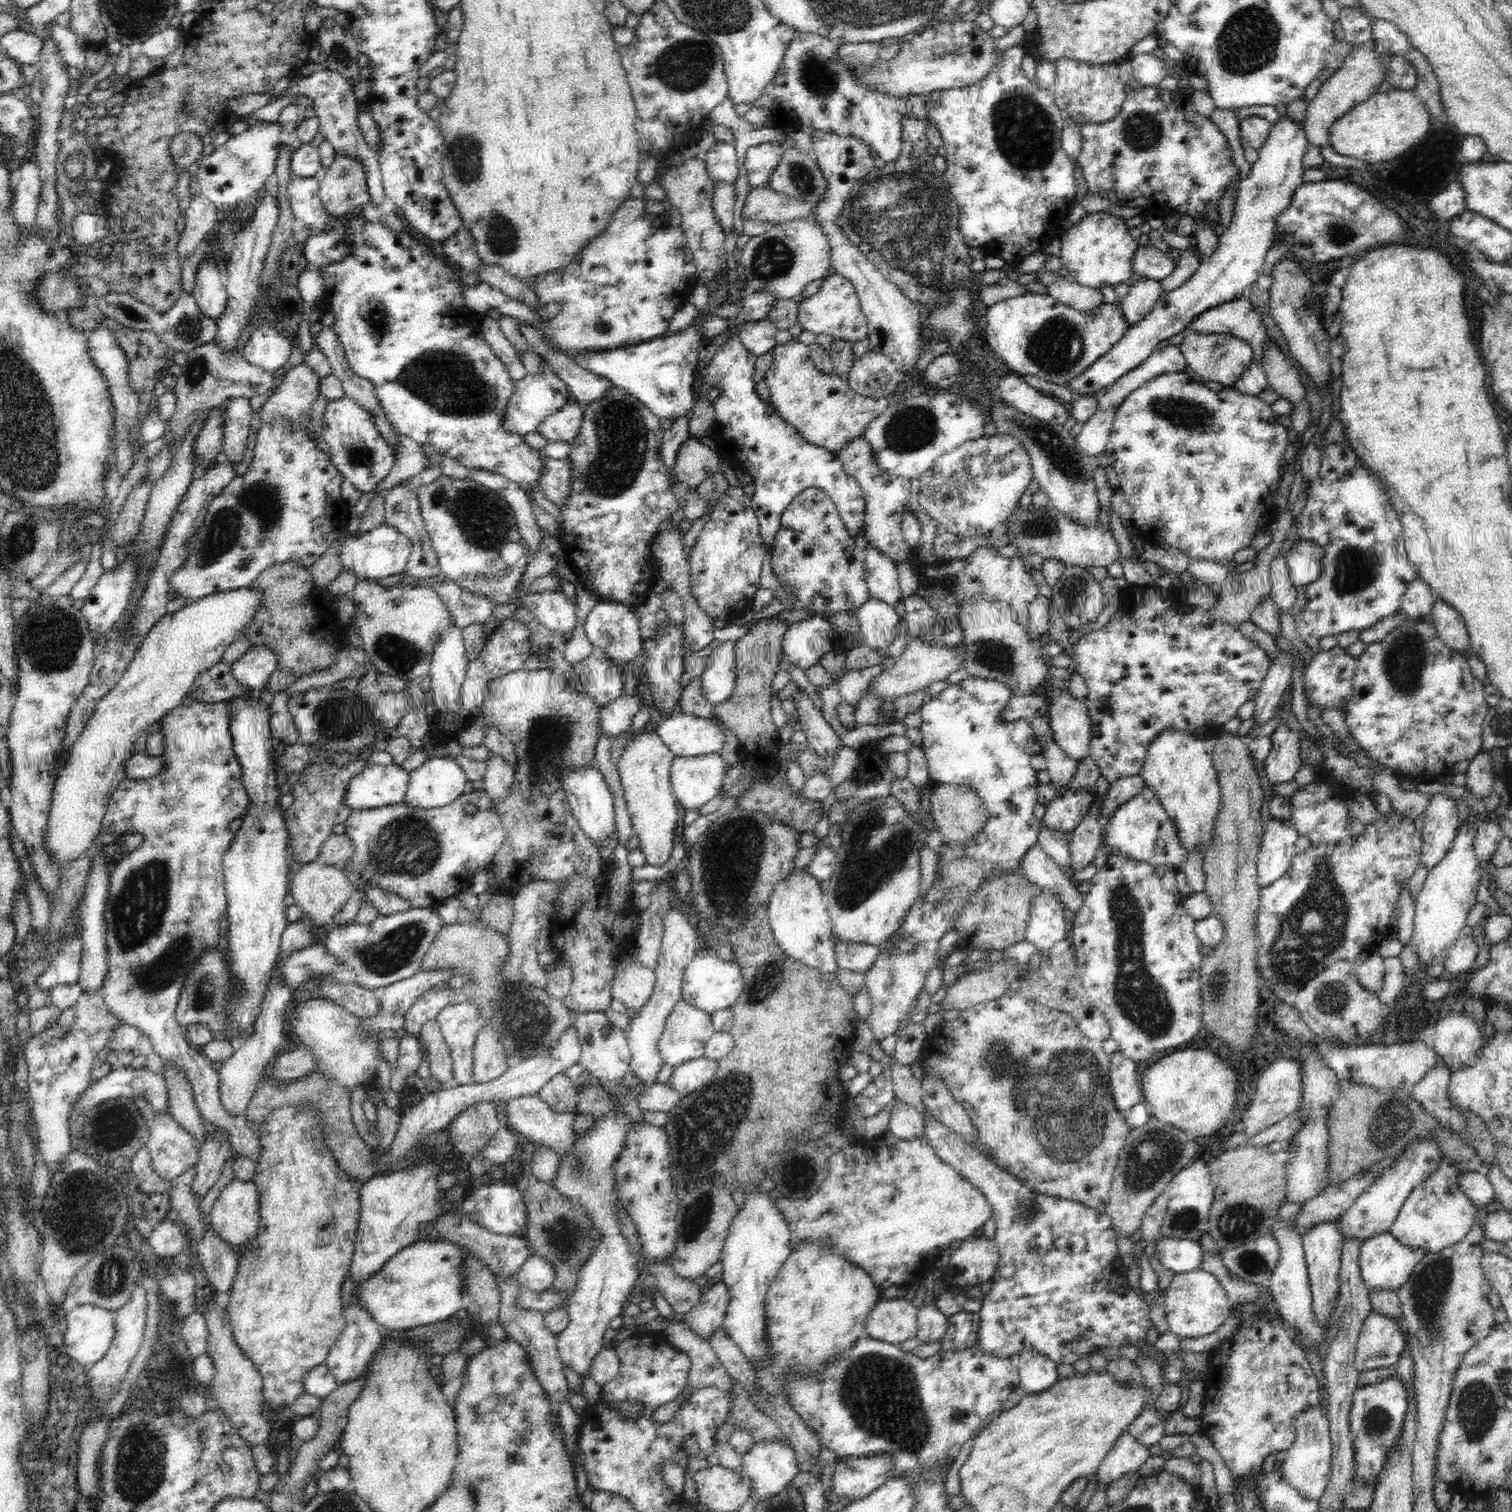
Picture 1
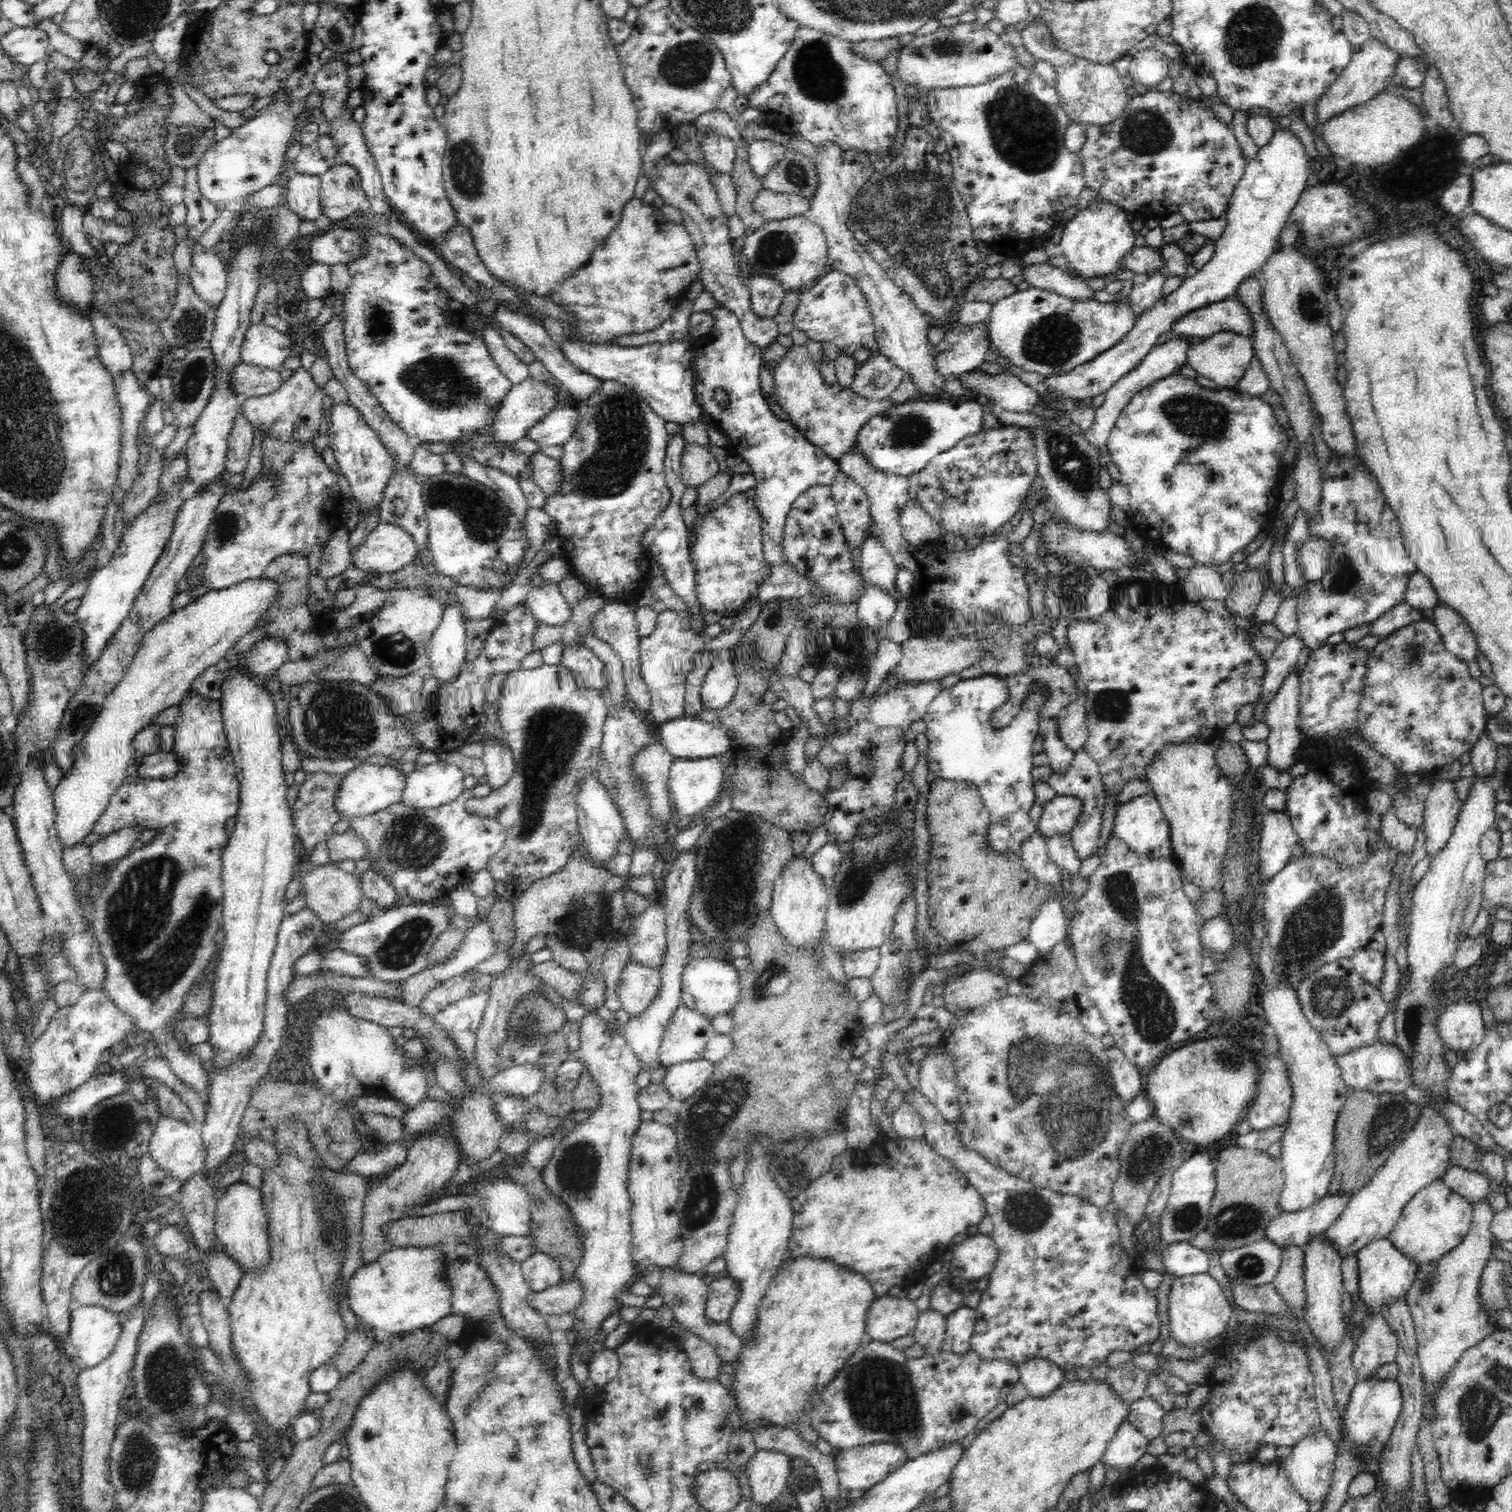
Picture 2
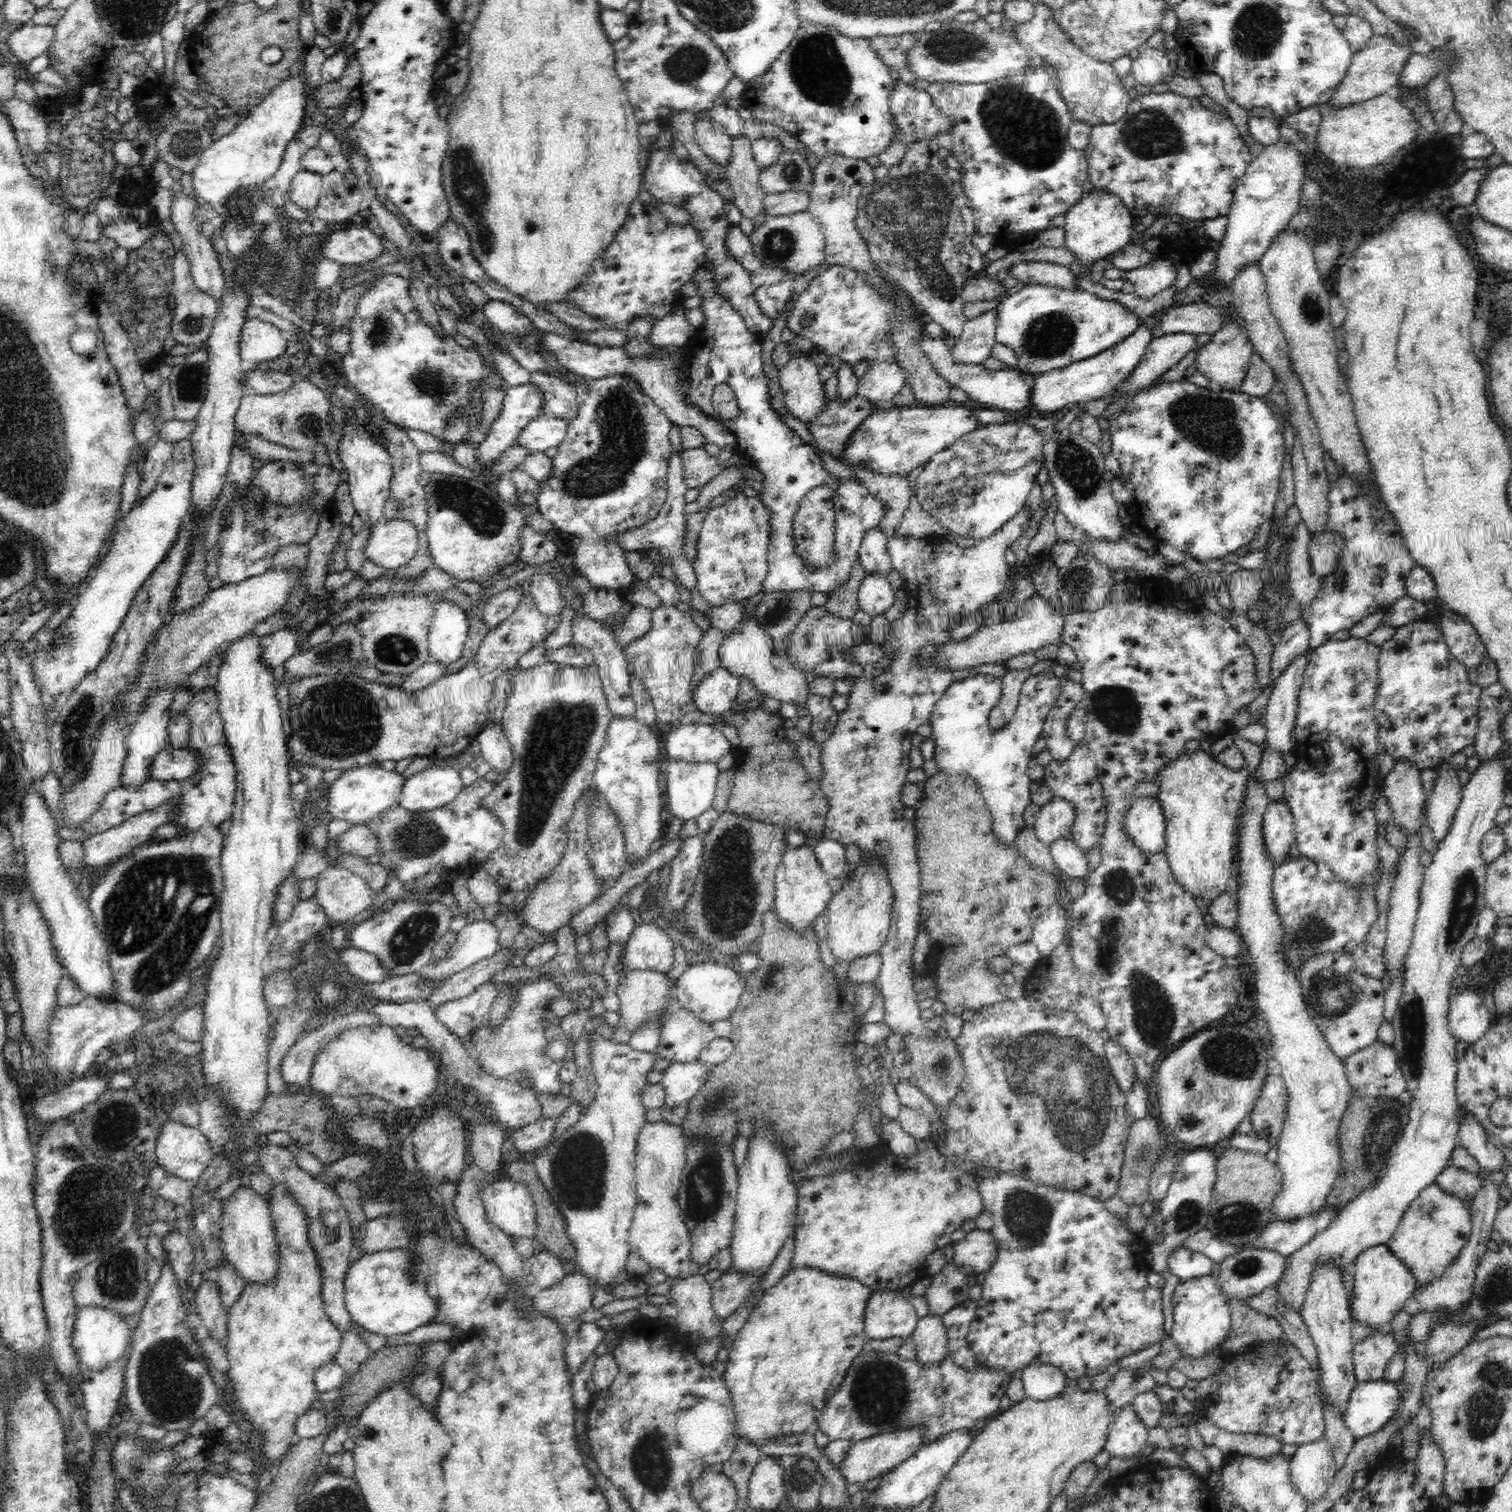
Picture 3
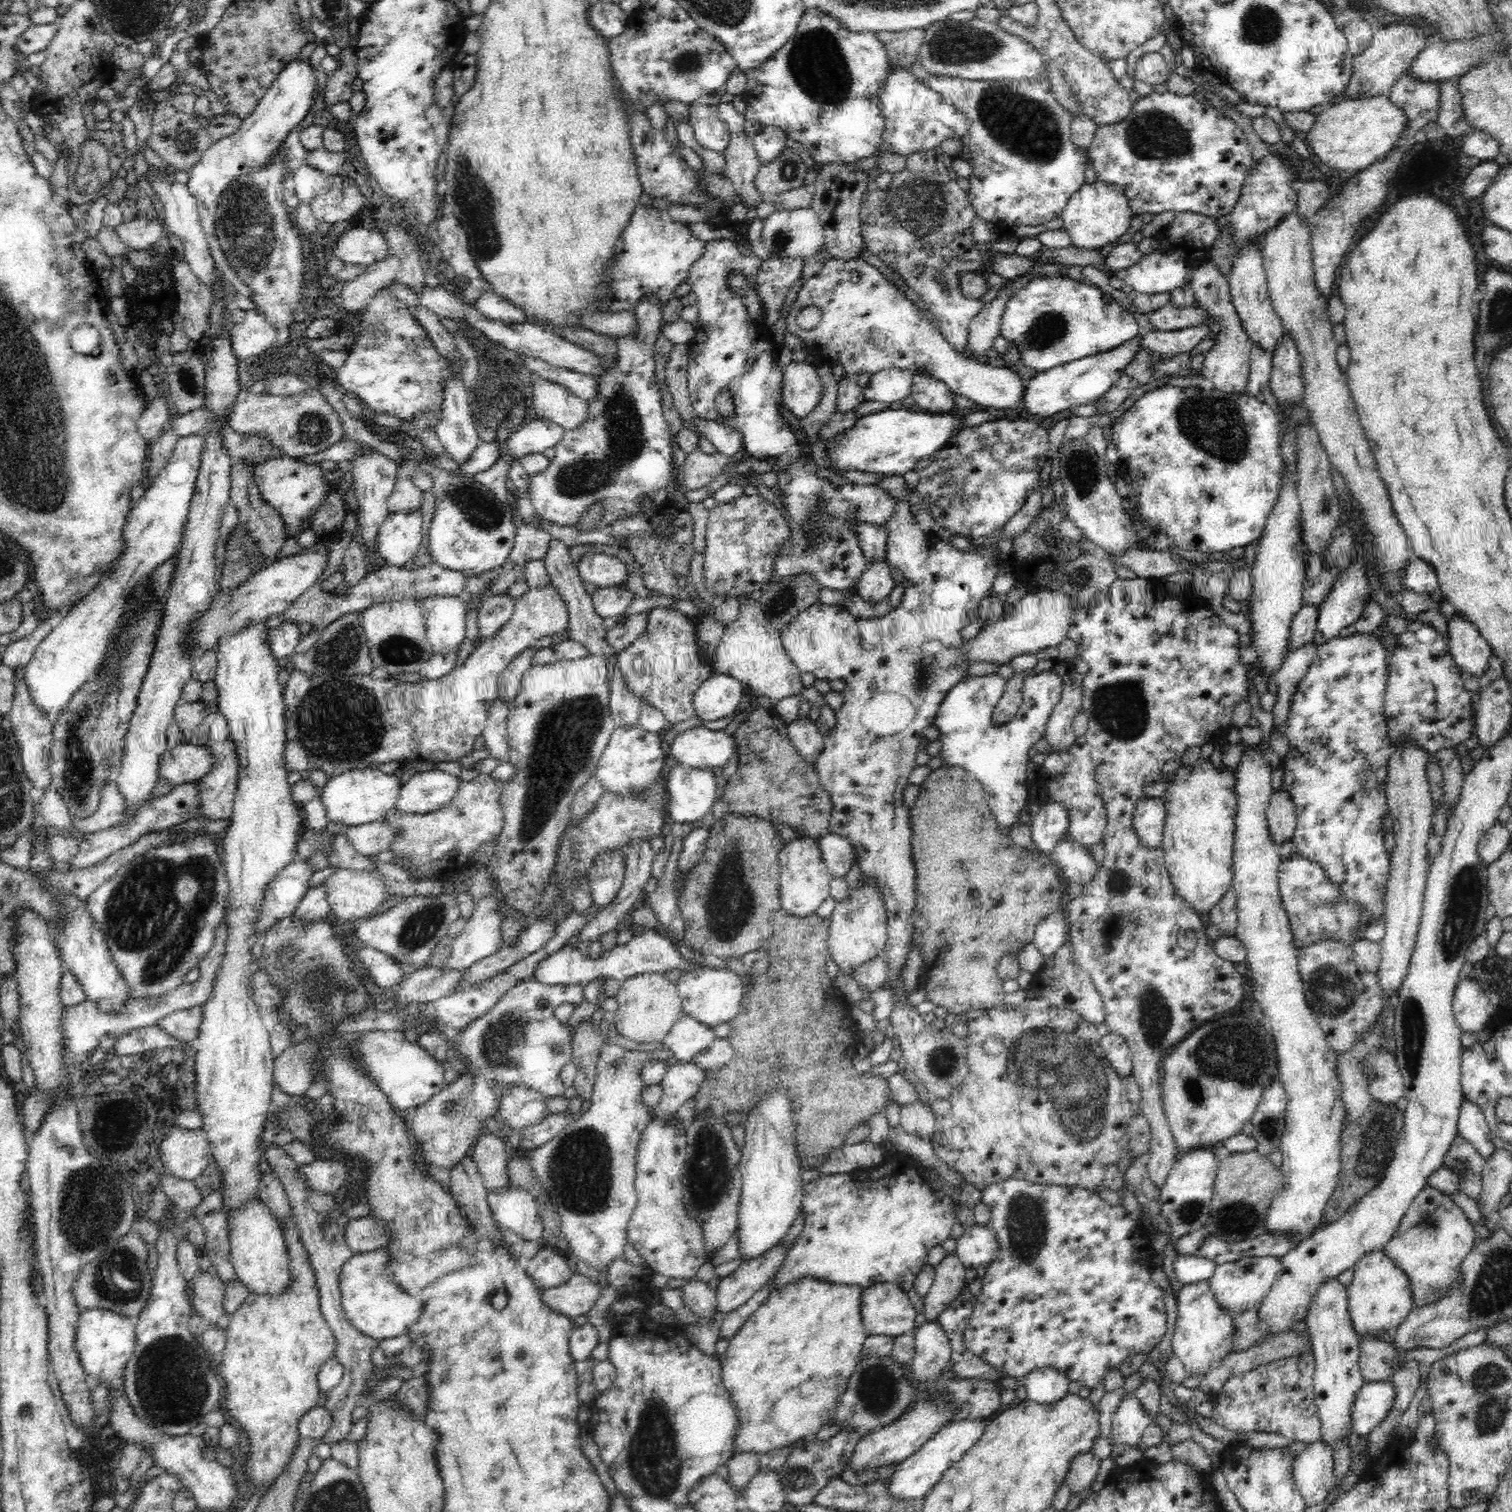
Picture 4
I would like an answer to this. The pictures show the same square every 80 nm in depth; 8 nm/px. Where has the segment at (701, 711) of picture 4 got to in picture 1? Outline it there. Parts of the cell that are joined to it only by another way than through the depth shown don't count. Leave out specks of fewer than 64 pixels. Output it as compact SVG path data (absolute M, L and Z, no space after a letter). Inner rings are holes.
M725 641L714 649L701 674L702 694L712 706L722 704L734 692L737 678L735 646L734 641Z

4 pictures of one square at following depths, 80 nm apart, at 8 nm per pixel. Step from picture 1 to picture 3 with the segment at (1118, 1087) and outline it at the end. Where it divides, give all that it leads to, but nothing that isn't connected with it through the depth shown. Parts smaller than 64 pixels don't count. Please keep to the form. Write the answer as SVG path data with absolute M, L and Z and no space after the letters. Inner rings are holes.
M1110 1037L1105 1042L1105 1060L1116 1083L1128 1094L1137 1083L1134 1064L1128 1051Z

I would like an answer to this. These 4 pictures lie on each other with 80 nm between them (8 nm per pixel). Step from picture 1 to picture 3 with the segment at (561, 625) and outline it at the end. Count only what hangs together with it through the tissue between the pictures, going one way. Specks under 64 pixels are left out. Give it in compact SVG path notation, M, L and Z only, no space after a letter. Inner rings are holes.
M534 571L530 576L530 595L534 598L536 607L545 616L558 616L558 614L566 613L564 604L562 601L562 595L560 595L560 587L556 583L555 579L546 575L546 573L540 573Z

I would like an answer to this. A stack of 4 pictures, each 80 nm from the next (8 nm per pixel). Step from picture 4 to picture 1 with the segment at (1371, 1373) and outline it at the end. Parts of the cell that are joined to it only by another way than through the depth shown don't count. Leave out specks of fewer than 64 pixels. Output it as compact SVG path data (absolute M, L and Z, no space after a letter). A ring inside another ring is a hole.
M1371 1311L1362 1324L1355 1350L1354 1366L1362 1373L1368 1370L1393 1370L1406 1339L1400 1325L1380 1312Z

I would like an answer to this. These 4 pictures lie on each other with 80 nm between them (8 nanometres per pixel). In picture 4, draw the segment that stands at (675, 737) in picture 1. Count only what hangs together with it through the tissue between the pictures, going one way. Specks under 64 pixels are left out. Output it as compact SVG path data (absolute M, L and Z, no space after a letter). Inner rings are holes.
M702 726L679 734L670 748L671 762L712 769L728 762L737 749L737 742L725 730L708 730Z

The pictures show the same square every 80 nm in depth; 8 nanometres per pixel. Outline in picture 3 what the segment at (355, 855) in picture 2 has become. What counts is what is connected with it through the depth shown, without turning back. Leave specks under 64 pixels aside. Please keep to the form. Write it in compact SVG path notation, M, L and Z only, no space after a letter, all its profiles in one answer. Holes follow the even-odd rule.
M351 825L351 827L338 836L337 852L356 855L363 859L378 853L380 843L376 839L376 833L368 825Z

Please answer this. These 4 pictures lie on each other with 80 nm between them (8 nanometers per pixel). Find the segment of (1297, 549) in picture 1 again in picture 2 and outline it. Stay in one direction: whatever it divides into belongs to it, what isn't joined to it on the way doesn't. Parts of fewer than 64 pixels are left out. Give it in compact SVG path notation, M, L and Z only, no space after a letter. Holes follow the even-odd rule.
M1311 537L1298 552L1298 563L1306 581L1320 580L1324 576L1332 554L1332 543L1322 537Z

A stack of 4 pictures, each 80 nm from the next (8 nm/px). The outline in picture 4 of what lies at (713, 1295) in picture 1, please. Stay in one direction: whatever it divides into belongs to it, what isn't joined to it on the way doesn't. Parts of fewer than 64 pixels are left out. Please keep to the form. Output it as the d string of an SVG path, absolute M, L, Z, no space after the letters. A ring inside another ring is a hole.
M782 1240L769 1251L742 1261L729 1275L716 1279L717 1311L732 1312L748 1302L780 1270L788 1251Z

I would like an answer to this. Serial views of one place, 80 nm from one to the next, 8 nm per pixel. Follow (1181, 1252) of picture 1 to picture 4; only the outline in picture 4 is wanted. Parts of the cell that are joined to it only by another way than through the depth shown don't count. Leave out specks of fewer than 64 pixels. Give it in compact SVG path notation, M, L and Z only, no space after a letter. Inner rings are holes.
M1178 1254L1173 1261L1176 1278L1182 1285L1210 1280L1217 1264L1204 1256Z

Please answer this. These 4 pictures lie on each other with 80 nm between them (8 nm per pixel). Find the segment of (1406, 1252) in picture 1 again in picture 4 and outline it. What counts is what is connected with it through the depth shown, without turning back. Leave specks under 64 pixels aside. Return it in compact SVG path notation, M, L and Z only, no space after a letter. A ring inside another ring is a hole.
M1383 1250L1368 1252L1353 1266L1353 1279L1347 1286L1348 1297L1348 1314L1351 1318L1352 1326L1358 1334L1360 1340L1370 1339L1372 1337L1388 1332L1388 1330L1396 1331L1402 1321L1408 1316L1408 1313L1413 1309L1413 1296L1409 1278L1401 1268L1390 1260Z

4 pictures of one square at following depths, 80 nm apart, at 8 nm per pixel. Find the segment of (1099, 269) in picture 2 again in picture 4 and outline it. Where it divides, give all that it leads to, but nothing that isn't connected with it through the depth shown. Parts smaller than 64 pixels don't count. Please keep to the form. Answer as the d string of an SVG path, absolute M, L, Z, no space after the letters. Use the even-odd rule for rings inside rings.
M1096 180L1093 184L1084 184L1078 192L1074 192L1060 217L1074 248L1100 250L1126 234L1134 214L1129 207L1128 197L1118 186Z

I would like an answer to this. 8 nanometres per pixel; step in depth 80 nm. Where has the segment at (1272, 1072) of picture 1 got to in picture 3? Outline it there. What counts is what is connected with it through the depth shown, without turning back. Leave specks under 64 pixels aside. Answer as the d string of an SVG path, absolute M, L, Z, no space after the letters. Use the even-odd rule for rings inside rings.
M1268 1073L1259 1092L1259 1098L1256 1100L1254 1109L1250 1114L1250 1120L1253 1127L1252 1133L1260 1138L1266 1139L1270 1147L1279 1142L1279 1137L1287 1116L1287 1106L1288 1090L1286 1089L1282 1076L1274 1076L1274 1074Z

